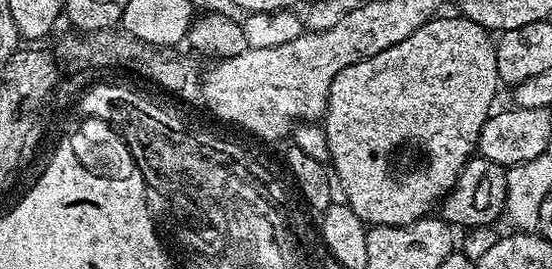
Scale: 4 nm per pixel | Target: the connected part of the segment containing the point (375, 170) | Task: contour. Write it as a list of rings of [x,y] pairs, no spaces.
[[[444,17],[431,18],[426,24],[422,24],[422,28],[410,32],[410,36],[406,36],[406,40],[394,44],[394,48],[386,48],[386,52],[378,52],[378,56],[370,56],[366,60],[358,60],[346,68],[342,68],[342,72],[338,72],[338,76],[334,76],[328,89],[328,110],[324,113],[322,125],[328,145],[330,166],[334,171],[334,178],[339,189],[340,186],[344,189],[343,201],[369,227],[405,226],[420,218],[429,217],[454,188],[462,168],[468,163],[468,159],[473,157],[474,151],[477,149],[480,133],[486,120],[493,113],[492,101],[496,98],[496,89],[501,89],[502,86],[498,76],[498,60],[496,59],[493,35],[483,26],[474,24],[474,20],[469,18]]]

